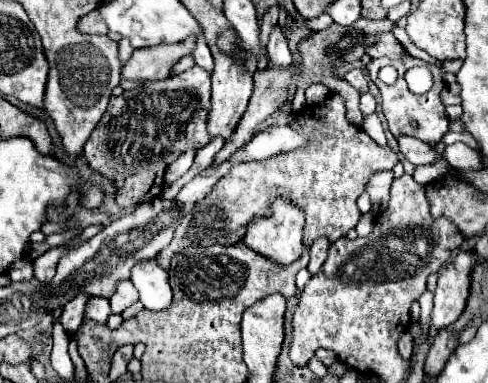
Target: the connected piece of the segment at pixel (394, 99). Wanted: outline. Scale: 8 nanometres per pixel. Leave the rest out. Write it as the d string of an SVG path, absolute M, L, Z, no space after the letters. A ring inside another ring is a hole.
M399 61L399 63L395 63L395 69L397 69L397 73L399 73L399 79L397 79L397 83L395 85L385 85L385 83L381 83L379 79L377 79L377 75L371 75L371 81L379 87L379 91L381 91L381 107L383 107L383 115L385 115L385 119L387 119L387 127L389 127L389 131L393 133L393 137L401 137L401 135L411 135L411 137L417 137L417 139L421 139L421 141L425 141L425 143L429 143L429 145L437 145L441 139L443 139L443 135L447 133L447 127L449 127L449 117L447 117L447 113L445 113L445 105L443 105L443 101L441 101L441 91L443 91L443 87L445 87L445 81L443 81L443 71L459 71L459 67L463 65L463 61L445 61L441 67L437 67L435 65L435 85L433 85L433 89L429 91L429 93L425 93L425 95L413 95L409 89L407 89L407 83L405 83L405 79L403 79L403 75L405 75L405 71L409 69L409 65L411 65L411 61ZM413 121L417 121L417 127L411 127L411 123Z

